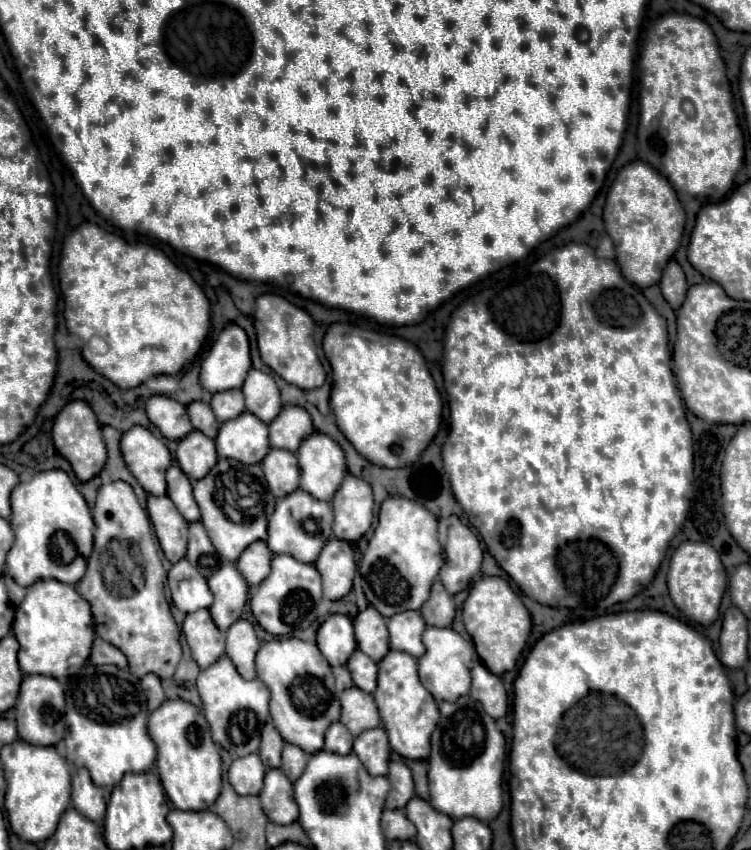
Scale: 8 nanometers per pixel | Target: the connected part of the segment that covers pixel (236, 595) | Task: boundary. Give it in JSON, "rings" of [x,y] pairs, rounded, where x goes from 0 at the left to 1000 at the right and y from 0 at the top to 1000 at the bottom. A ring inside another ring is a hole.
{"rings":[[[300,664],[278,680],[278,692],[286,701],[278,720],[289,739],[300,744],[310,732],[321,727],[324,713],[329,708],[329,685],[310,664]]]}

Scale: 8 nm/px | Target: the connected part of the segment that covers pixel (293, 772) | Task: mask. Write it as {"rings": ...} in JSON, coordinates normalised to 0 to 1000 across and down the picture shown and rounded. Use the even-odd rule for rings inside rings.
{"rings":[[[379,875],[374,906],[379,908],[379,913],[382,913],[387,920],[393,920],[395,913],[401,913],[401,908],[406,906],[409,892],[411,892],[411,887],[403,885],[401,880],[395,880],[395,878],[390,878],[390,875]]]}

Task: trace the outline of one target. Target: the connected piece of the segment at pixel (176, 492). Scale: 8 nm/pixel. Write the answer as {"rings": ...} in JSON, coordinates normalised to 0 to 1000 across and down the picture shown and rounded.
{"rings":[[[236,546],[222,551],[222,584],[236,593],[236,600],[241,602],[241,607],[246,607],[249,614],[265,612],[265,598],[257,588],[254,567]]]}

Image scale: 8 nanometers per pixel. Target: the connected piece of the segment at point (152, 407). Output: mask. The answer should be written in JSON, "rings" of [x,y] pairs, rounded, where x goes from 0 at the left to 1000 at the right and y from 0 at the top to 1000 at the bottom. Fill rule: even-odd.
{"rings":[[[201,466],[196,471],[196,489],[212,508],[228,518],[241,518],[257,506],[249,489],[249,478],[222,466]]]}

